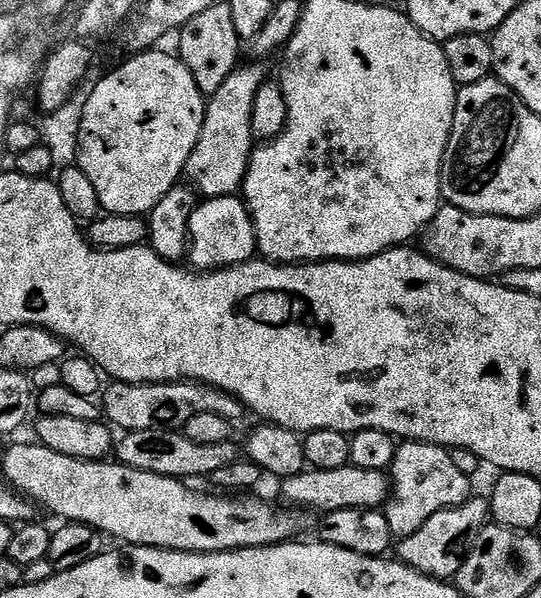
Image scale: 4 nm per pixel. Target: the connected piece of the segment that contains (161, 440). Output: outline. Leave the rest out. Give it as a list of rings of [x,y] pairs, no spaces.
[[[147,430],[146,432],[127,432],[124,438],[115,443],[115,461],[130,468],[138,468],[142,472],[154,472],[158,476],[167,478],[207,479],[214,472],[226,468],[226,464],[241,461],[242,450],[235,446],[235,441],[229,440],[222,444],[194,444],[178,430]]]

